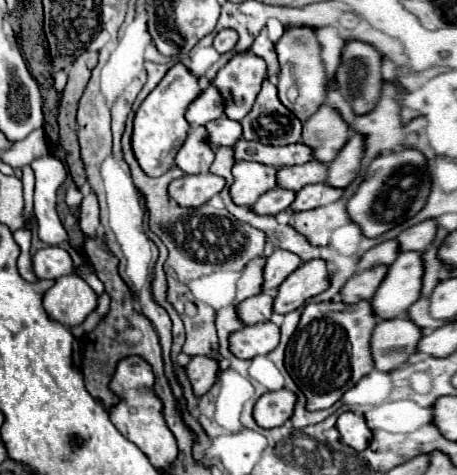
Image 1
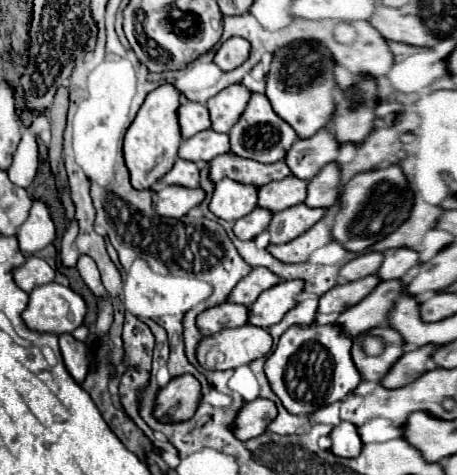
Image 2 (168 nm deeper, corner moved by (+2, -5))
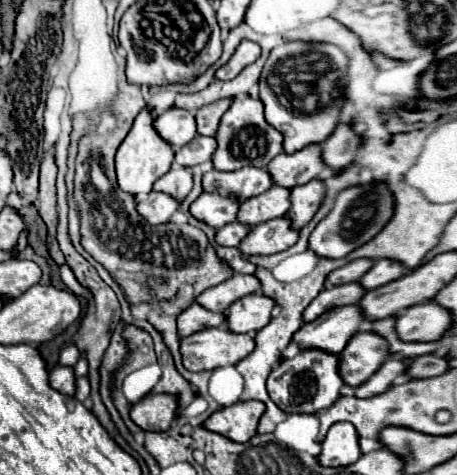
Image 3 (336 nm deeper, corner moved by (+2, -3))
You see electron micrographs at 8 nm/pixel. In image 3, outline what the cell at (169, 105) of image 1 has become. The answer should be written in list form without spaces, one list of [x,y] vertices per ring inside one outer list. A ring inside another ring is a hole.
[[[145,106],[139,116],[133,122],[131,132],[127,134],[127,138],[121,142],[117,156],[115,156],[115,166],[117,166],[117,182],[119,186],[129,192],[129,194],[141,194],[141,192],[149,192],[155,184],[157,178],[161,178],[163,174],[169,172],[171,162],[173,162],[173,148],[167,140],[163,140],[159,136],[159,132],[153,126],[153,114],[151,108]]]

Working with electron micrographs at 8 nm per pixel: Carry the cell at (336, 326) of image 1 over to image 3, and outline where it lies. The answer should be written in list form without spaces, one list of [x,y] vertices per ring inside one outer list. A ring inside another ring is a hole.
[[[305,348],[297,356],[289,360],[281,360],[267,378],[267,392],[273,402],[287,414],[293,412],[319,412],[329,408],[339,396],[341,388],[345,386],[341,372],[339,372],[341,358],[337,354],[319,350],[319,348]],[[281,374],[281,376],[279,376]]]

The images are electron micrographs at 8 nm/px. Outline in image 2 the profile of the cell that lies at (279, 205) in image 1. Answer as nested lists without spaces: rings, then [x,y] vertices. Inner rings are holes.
[[[255,208],[247,216],[235,220],[233,232],[241,240],[253,240],[259,232],[263,232],[271,222],[271,212],[265,208]]]

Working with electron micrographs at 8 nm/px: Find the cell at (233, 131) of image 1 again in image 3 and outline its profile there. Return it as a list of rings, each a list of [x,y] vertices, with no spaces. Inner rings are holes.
[[[195,136],[189,144],[175,152],[175,162],[181,166],[195,166],[211,162],[213,152],[217,150],[217,140],[211,136]]]

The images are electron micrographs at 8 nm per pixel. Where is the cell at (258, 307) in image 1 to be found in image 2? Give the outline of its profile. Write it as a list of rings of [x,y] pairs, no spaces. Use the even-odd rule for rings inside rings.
[[[223,302],[221,306],[207,308],[195,320],[195,326],[203,334],[217,334],[223,328],[237,328],[247,324],[247,306]]]

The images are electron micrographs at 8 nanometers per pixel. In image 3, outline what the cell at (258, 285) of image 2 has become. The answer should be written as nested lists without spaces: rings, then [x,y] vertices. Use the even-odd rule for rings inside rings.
[[[233,274],[229,280],[221,282],[219,286],[213,286],[213,288],[205,290],[201,296],[197,296],[197,302],[207,310],[225,312],[239,298],[259,292],[259,290],[261,290],[259,278],[255,278],[251,274]]]

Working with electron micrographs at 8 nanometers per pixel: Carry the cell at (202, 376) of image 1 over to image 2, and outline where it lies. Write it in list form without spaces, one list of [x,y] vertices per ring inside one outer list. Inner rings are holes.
[[[179,376],[173,378],[165,388],[159,390],[155,398],[153,416],[159,422],[185,422],[193,418],[197,406],[201,400],[201,384],[191,376]]]

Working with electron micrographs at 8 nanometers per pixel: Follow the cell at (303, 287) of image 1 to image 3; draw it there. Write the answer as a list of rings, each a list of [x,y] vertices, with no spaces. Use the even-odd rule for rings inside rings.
[[[263,292],[249,294],[227,310],[227,328],[231,332],[257,332],[269,324],[273,308],[275,300]]]

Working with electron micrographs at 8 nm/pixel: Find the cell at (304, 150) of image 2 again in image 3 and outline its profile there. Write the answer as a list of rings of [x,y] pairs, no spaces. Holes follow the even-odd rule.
[[[309,144],[293,154],[281,152],[275,156],[275,160],[269,162],[267,170],[273,172],[273,180],[277,184],[293,188],[297,184],[307,184],[317,176],[327,176],[329,166],[321,160],[321,146]]]

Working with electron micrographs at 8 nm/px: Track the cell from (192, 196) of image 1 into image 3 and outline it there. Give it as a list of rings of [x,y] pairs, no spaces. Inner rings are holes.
[[[149,192],[145,198],[141,198],[137,202],[137,210],[141,216],[145,216],[145,220],[153,226],[169,222],[169,218],[173,216],[173,212],[179,208],[179,200],[175,200],[169,194],[163,192]]]

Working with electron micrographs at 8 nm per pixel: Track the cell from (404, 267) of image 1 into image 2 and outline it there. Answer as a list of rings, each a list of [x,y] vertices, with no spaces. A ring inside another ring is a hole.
[[[389,280],[381,282],[367,298],[351,306],[349,310],[343,310],[335,318],[335,326],[341,328],[341,332],[349,338],[355,338],[359,334],[369,332],[371,328],[377,328],[387,320],[389,308],[393,306],[395,298],[401,294],[401,282]]]

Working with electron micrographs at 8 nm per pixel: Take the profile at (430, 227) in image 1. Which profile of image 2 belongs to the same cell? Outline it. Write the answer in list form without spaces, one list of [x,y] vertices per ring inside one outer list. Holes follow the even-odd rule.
[[[391,248],[383,252],[383,264],[377,270],[377,276],[381,282],[387,280],[399,280],[403,278],[413,266],[417,266],[419,254],[409,248]]]

